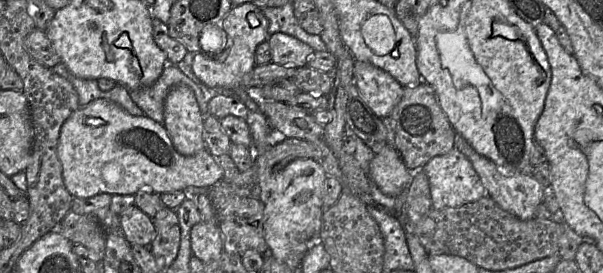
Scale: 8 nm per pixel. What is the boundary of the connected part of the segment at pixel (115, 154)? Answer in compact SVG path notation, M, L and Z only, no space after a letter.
M109 99L80 106L64 122L57 155L67 190L79 198L100 193L135 195L149 190L161 195L188 187L210 188L222 181L224 175L207 149L191 156L181 154L162 123L146 115L131 115Z

